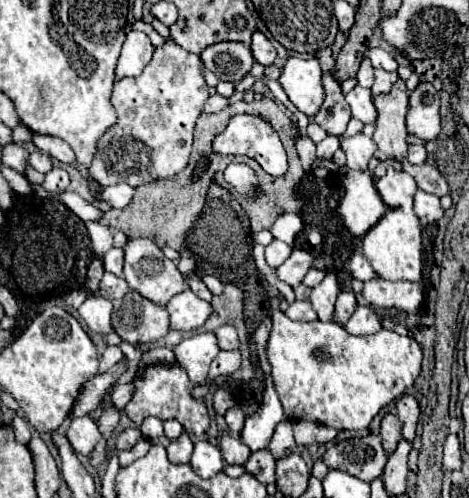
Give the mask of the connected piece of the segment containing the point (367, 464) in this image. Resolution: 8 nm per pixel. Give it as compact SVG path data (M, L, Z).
M369 434L361 438L349 438L327 448L323 462L329 470L343 470L363 482L371 482L383 474L387 454L381 446L381 436Z

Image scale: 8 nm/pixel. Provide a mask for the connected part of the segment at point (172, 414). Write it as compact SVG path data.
M149 366L149 368L145 368L137 374L135 394L129 400L129 404L125 406L125 414L135 424L141 424L147 416L155 416L155 418L161 418L161 420L177 418L183 424L187 434L201 436L209 428L209 416L207 416L207 408L205 408L203 398L195 400L191 396L191 390L193 390L193 384L187 378L185 368L179 368L179 366Z

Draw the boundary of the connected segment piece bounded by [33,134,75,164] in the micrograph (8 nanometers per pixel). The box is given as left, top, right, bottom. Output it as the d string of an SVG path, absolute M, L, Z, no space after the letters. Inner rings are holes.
M33 134L33 144L47 152L49 156L61 160L61 162L67 162L67 164L73 164L75 162L75 154L71 150L71 146L61 140L61 138L55 138L55 136L43 136L43 134Z

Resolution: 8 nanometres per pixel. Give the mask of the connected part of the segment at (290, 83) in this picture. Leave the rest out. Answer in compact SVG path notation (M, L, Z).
M289 56L285 66L281 68L279 84L293 102L293 106L303 112L307 118L313 118L313 114L321 108L325 92L321 82L321 66L315 58L303 60L297 56Z

